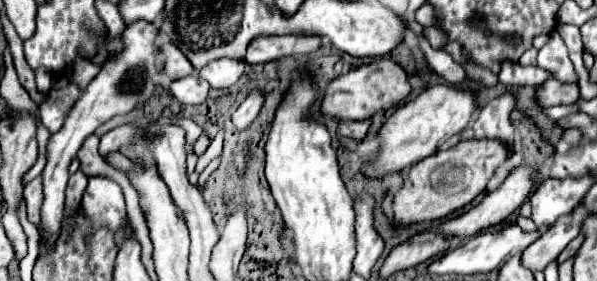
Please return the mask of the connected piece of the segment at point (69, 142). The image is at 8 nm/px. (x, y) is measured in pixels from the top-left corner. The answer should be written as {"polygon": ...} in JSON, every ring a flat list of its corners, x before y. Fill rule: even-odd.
{"polygon":[[136,21,124,31,124,49,116,59,108,61,106,67,90,81,86,91,80,95,76,105,70,109,62,129,58,133,52,133,46,147,46,167,42,169,42,187,44,187,44,201,40,209,40,245,46,247,50,253,54,249,54,243,60,237,62,231,62,209,64,209,64,191,68,183,68,165,76,157,80,145,84,139,96,131,104,121,108,121,114,115,126,115,130,113,140,101,146,101,156,87,156,75,162,71,160,53,154,45,154,39,158,35,158,27,148,21]]}

